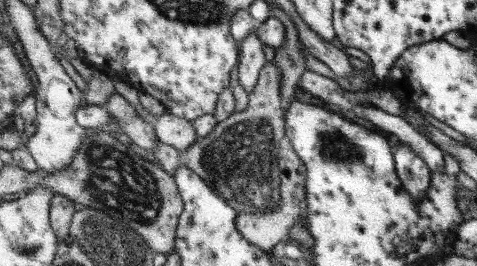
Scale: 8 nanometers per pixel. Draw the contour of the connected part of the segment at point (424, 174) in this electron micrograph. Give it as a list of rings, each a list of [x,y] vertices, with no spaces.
[[[405,144],[395,150],[396,172],[401,179],[401,184],[408,196],[417,199],[425,199],[428,188],[431,186],[430,171],[423,160],[410,150]]]

